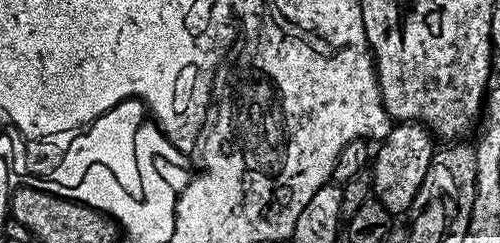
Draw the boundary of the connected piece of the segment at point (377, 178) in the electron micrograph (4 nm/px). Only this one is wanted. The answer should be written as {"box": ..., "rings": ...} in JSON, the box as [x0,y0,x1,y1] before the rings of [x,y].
{"box":[372,121,436,217],"rings":[[[402,121],[391,126],[388,137],[377,144],[379,147],[372,159],[372,195],[391,216],[398,217],[413,208],[416,193],[420,193],[420,185],[424,185],[424,173],[428,173],[430,162],[434,160],[436,144],[430,138],[431,132],[423,124]]]}

